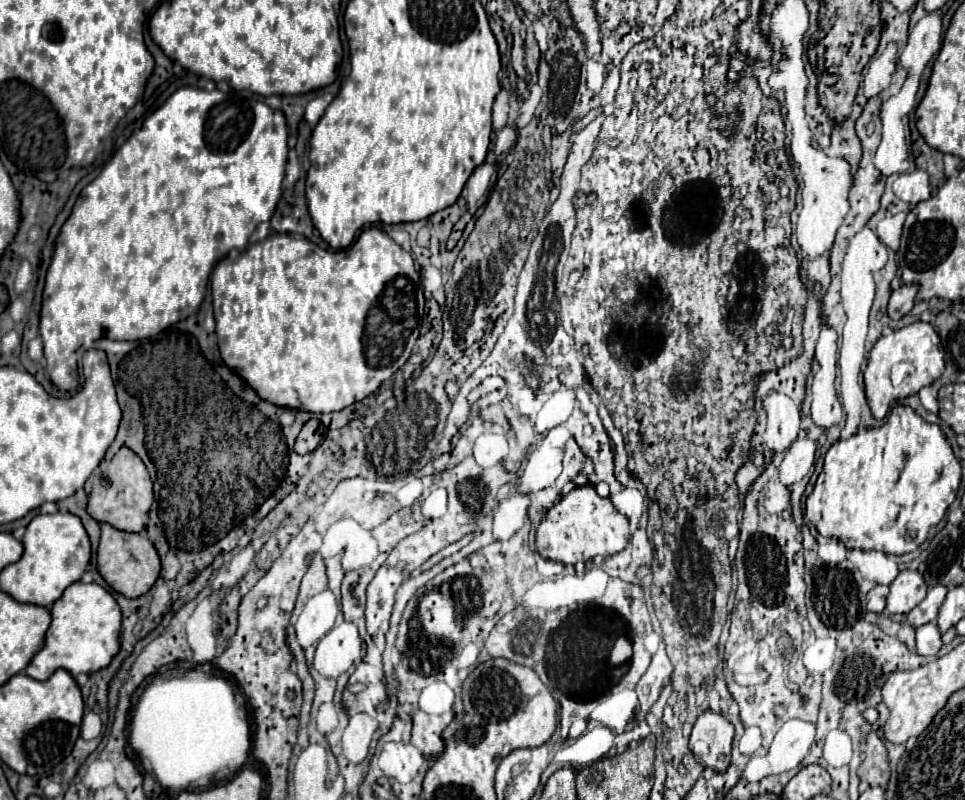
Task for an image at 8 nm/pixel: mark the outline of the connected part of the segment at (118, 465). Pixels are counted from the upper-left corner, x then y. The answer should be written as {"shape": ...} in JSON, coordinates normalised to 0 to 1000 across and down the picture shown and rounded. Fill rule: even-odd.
{"shape":[[[132,559],[117,571],[107,591],[103,591],[103,601],[96,601],[96,614],[92,619],[90,639],[103,654],[113,654],[123,664],[146,666],[154,651],[154,636],[159,629],[159,601],[154,596],[148,576]]]}

